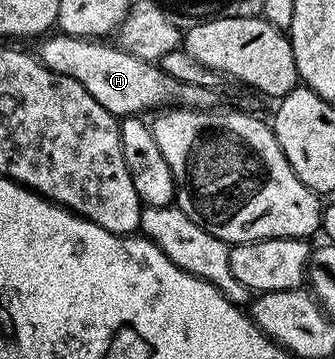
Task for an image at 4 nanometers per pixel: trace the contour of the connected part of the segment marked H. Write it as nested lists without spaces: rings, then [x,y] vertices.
[[[60,34],[57,37],[56,44],[48,39],[43,41],[45,44],[38,51],[40,63],[58,74],[66,74],[66,78],[74,78],[74,82],[84,87],[86,94],[106,106],[114,117],[140,116],[147,108],[160,110],[165,106],[183,106],[201,109],[211,108],[217,103],[217,89],[181,84],[178,78],[160,71],[155,63],[134,58],[134,54],[122,51],[115,43],[83,36]]]

